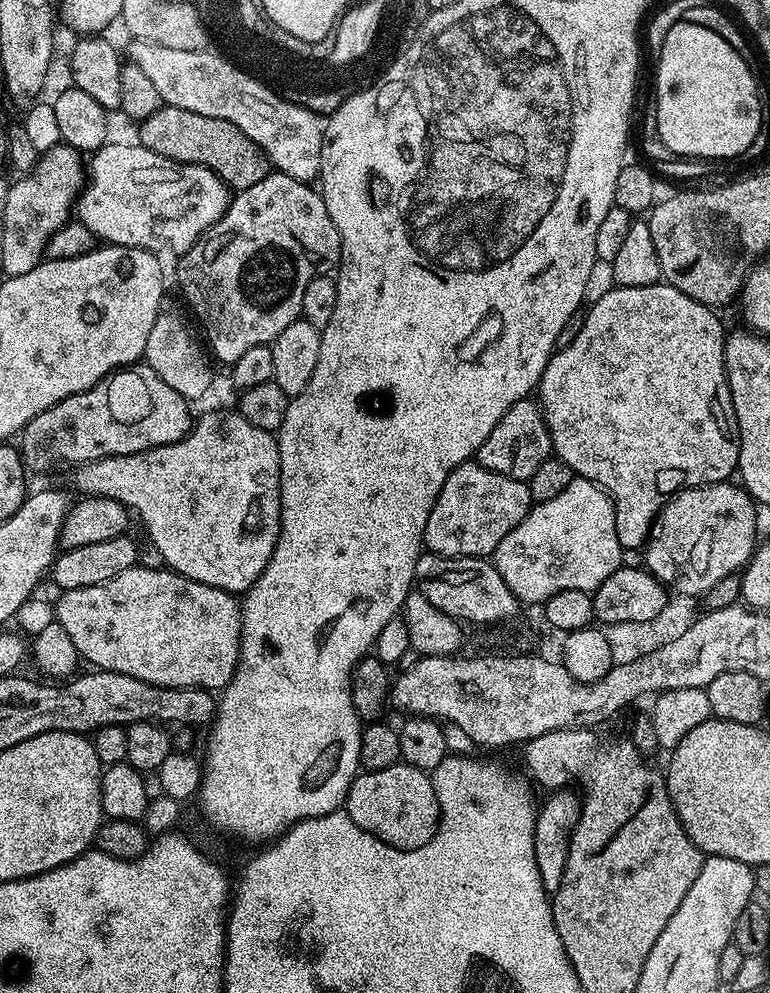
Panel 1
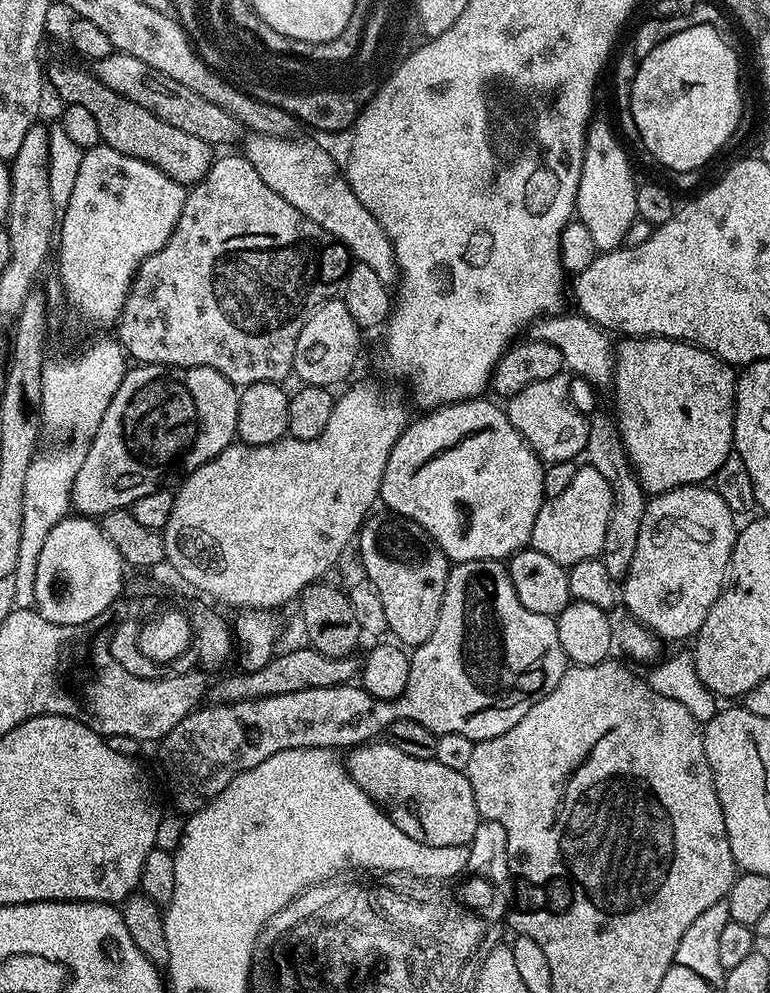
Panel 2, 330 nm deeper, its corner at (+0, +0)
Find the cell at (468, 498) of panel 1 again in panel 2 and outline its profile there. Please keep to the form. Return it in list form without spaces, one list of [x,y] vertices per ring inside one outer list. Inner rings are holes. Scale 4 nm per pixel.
[[[477,398],[475,400],[460,400],[457,404],[446,404],[442,408],[429,411],[421,420],[413,419],[404,433],[398,438],[398,442],[390,450],[390,458],[386,462],[386,470],[382,474],[382,486],[380,487],[379,499],[384,500],[383,507],[387,511],[394,512],[398,516],[404,516],[407,520],[418,522],[430,538],[442,551],[448,555],[449,561],[461,564],[471,560],[499,560],[507,561],[514,553],[522,548],[529,547],[534,530],[534,518],[538,518],[538,510],[544,505],[545,494],[542,490],[542,478],[544,477],[545,465],[536,457],[534,450],[514,430],[507,411],[496,404],[491,404],[488,398]]]

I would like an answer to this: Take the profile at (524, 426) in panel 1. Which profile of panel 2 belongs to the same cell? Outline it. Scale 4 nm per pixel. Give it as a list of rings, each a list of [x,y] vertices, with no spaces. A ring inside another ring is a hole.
[[[567,375],[546,378],[543,382],[533,382],[526,390],[518,390],[518,394],[507,397],[506,411],[514,430],[522,434],[522,438],[534,450],[534,454],[545,465],[575,461],[584,452],[587,442],[588,416],[572,405],[568,397]]]

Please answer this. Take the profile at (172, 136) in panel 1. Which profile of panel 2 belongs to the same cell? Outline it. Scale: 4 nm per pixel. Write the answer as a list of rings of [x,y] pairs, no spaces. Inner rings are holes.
[[[56,64],[53,68],[47,69],[46,76],[51,87],[53,84],[57,94],[64,99],[65,105],[83,106],[85,110],[90,110],[90,114],[94,114],[95,120],[98,121],[98,134],[101,141],[109,144],[114,150],[118,150],[130,158],[145,160],[150,166],[162,170],[162,174],[174,178],[174,182],[185,186],[198,183],[210,170],[214,159],[213,145],[207,144],[202,138],[194,138],[194,134],[186,134],[186,130],[178,130],[178,126],[170,126],[170,122],[162,122],[162,118],[150,114],[150,110],[146,110],[146,106],[138,106],[138,102],[130,102],[130,98],[126,98],[122,94],[114,94],[114,90],[110,90],[110,86],[98,82],[98,78],[89,69],[87,72],[86,69],[75,68],[72,64]]]

